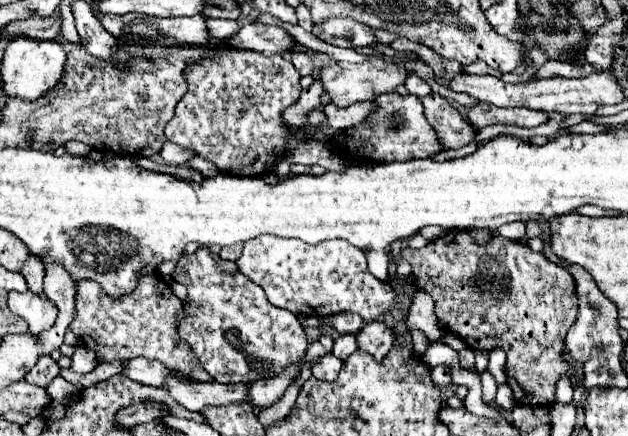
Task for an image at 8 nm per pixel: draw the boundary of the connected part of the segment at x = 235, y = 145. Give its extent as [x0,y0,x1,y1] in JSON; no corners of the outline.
[164,50,326,176]

